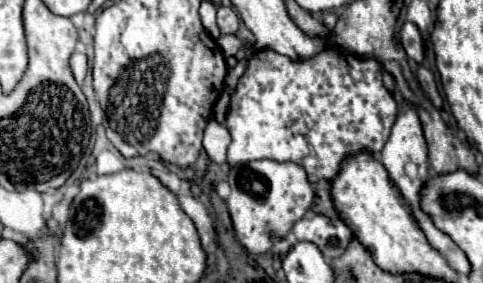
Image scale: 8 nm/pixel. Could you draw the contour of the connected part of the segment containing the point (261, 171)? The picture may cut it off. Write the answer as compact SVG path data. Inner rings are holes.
M271 159L249 161L229 171L231 195L227 197L227 207L233 221L235 239L253 255L269 251L279 239L289 233L289 227L301 219L313 199L311 183L307 181L305 169L297 163L279 163Z

